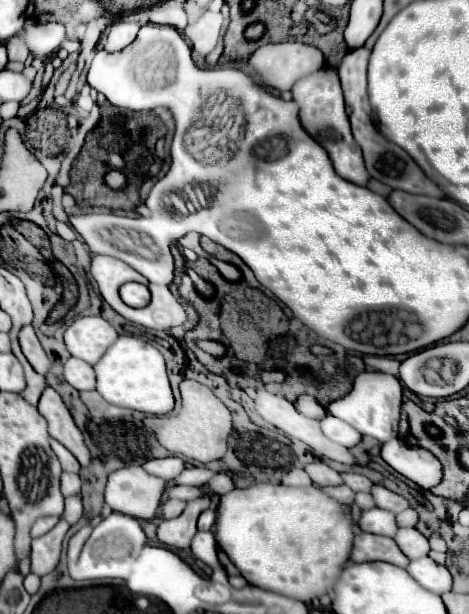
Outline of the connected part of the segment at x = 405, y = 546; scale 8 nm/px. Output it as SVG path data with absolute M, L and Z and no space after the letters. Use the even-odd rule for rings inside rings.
M399 528L393 540L409 560L429 554L429 542L417 528Z

